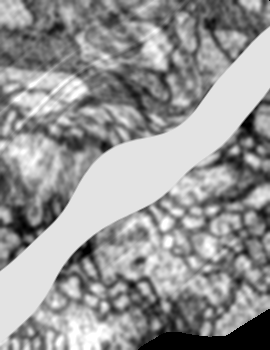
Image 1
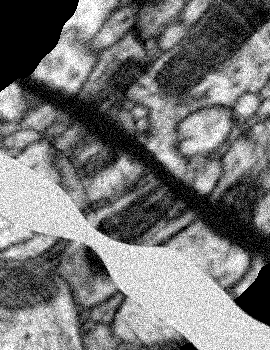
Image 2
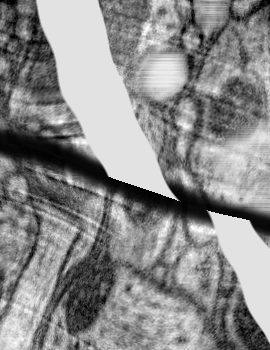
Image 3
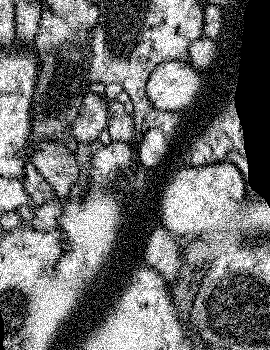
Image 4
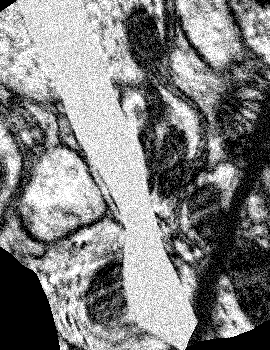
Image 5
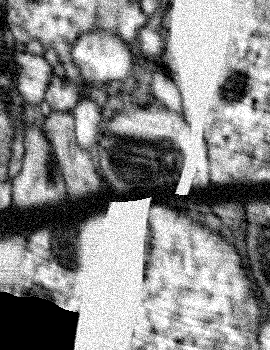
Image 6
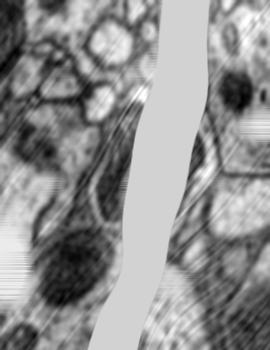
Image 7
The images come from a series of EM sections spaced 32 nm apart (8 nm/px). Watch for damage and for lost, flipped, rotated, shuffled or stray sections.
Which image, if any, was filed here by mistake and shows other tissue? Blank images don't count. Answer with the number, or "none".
1

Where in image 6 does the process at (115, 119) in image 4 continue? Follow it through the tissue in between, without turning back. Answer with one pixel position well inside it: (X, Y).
(61, 96)

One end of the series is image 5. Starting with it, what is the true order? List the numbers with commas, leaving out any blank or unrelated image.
5, 3, 2, 4, 7, 6

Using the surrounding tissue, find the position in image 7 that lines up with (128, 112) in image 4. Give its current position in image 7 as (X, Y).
(67, 68)

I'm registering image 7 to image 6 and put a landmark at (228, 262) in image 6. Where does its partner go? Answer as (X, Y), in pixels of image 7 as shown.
(198, 310)

